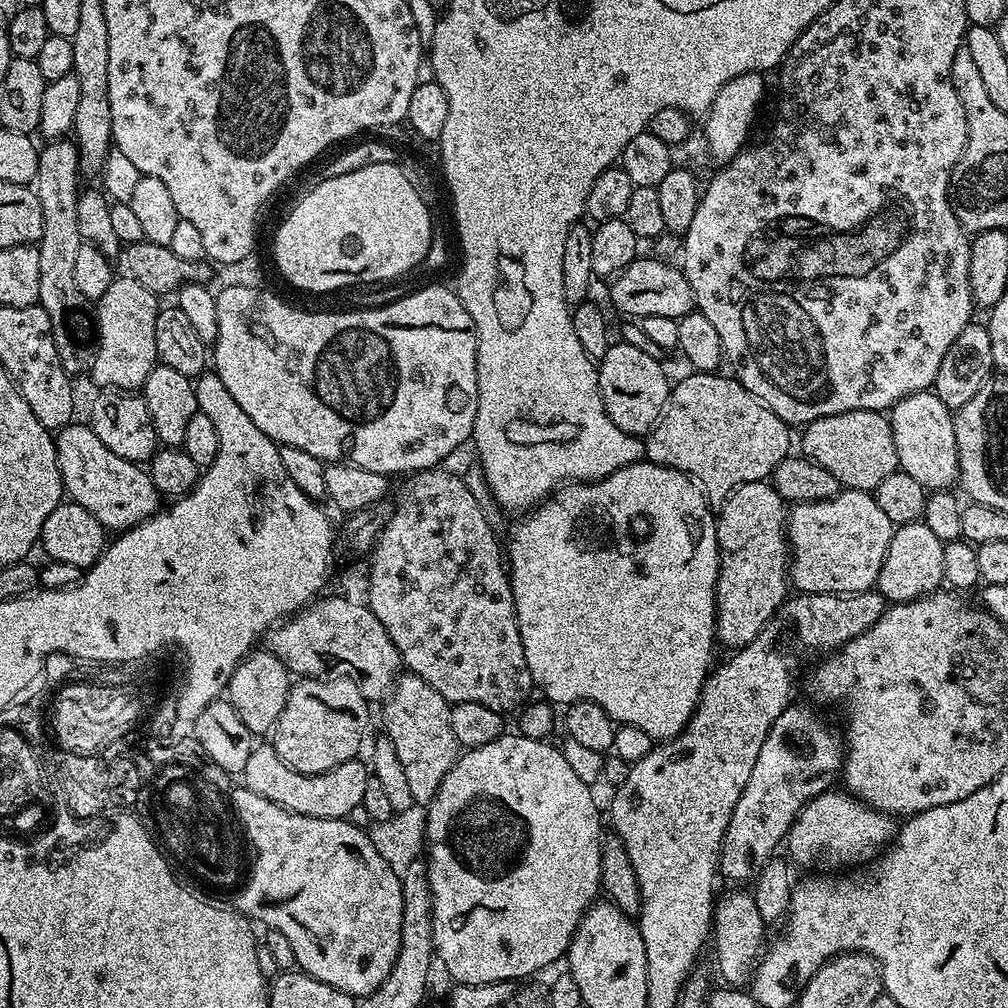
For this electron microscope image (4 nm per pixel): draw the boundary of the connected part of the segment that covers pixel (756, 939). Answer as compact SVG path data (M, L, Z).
M751 891L728 892L715 901L712 910L711 939L716 939L716 968L725 985L744 986L752 979L757 963L765 951L764 940L766 925L758 914L758 906L754 902Z

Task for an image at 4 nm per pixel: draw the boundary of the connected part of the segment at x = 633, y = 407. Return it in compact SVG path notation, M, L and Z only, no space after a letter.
M623 342L609 343L606 354L598 361L604 409L610 414L610 422L628 436L647 437L660 419L670 391L670 379L662 365L659 359Z

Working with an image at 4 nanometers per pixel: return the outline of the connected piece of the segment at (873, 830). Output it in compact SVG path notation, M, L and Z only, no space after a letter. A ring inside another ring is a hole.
M829 790L812 799L799 813L786 837L786 848L798 864L852 864L871 861L890 841L892 836L884 832L880 836L880 820L887 816L857 800L851 793Z

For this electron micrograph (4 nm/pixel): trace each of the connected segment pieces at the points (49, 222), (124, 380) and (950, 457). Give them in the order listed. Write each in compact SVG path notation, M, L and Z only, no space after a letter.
M61 138L41 147L34 191L42 207L43 234L39 250L39 298L37 303L47 312L52 324L52 337L57 348L64 350L70 338L64 326L66 314L85 305L84 295L75 285L75 263L83 240L78 233L77 198L80 193L80 155L75 141Z
M124 274L113 279L110 290L95 301L96 328L100 331L100 345L92 360L92 380L104 390L135 393L143 389L150 370L155 368L154 322L158 311L156 293L146 290L142 282Z
M935 391L915 392L906 398L902 398L897 404L892 405L890 409L890 419L892 422L892 433L894 434L894 446L898 450L899 471L910 474L910 478L922 482L926 490L948 490L957 483L960 475L958 466L958 446L956 445L956 435L954 434L953 409L947 408L940 401Z

